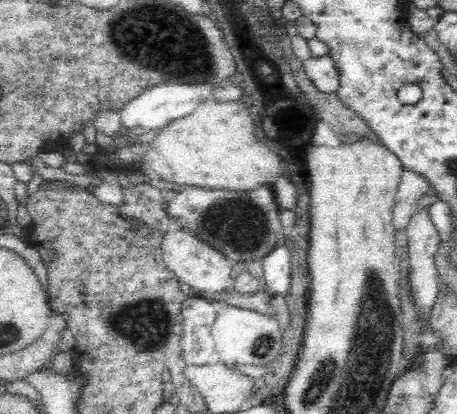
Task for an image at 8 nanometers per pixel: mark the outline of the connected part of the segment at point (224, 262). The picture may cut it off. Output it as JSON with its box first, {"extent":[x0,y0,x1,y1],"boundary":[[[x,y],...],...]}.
{"extent":[162,227,232,297],"boundary":[[[174,227],[168,231],[168,235],[163,237],[162,249],[163,260],[167,268],[174,274],[177,279],[190,285],[192,295],[202,297],[201,293],[220,293],[232,284],[232,265],[228,258],[222,253],[209,248],[202,241],[197,241],[190,233],[184,233],[179,227]]]}

